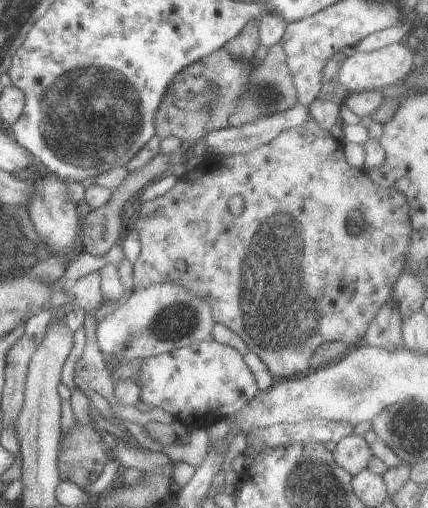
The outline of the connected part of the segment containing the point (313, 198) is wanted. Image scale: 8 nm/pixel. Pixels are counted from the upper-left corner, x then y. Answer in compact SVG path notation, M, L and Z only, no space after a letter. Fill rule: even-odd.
M307 115L303 125L280 131L269 143L260 145L249 153L204 157L203 161L191 171L182 174L179 181L169 191L159 197L152 194L149 199L138 205L136 218L133 218L134 222L130 224L132 229L139 233L140 243L139 255L133 262L133 289L143 289L155 283L167 283L167 281L187 287L187 291L195 293L197 297L201 297L203 301L211 305L213 321L235 332L249 351L255 353L267 367L274 381L298 377L310 370L308 365L310 355L322 343L339 341L349 346L360 343L369 323L375 319L377 311L390 296L392 286L402 270L397 258L405 254L411 227L406 197L393 188L384 188L373 183L367 179L363 169L351 167L343 155L343 144L344 142L333 138L329 131L322 129L311 115ZM233 195L239 195L243 201L243 211L239 215L231 215L227 209L227 201ZM177 261L184 264L184 271L176 269Z

